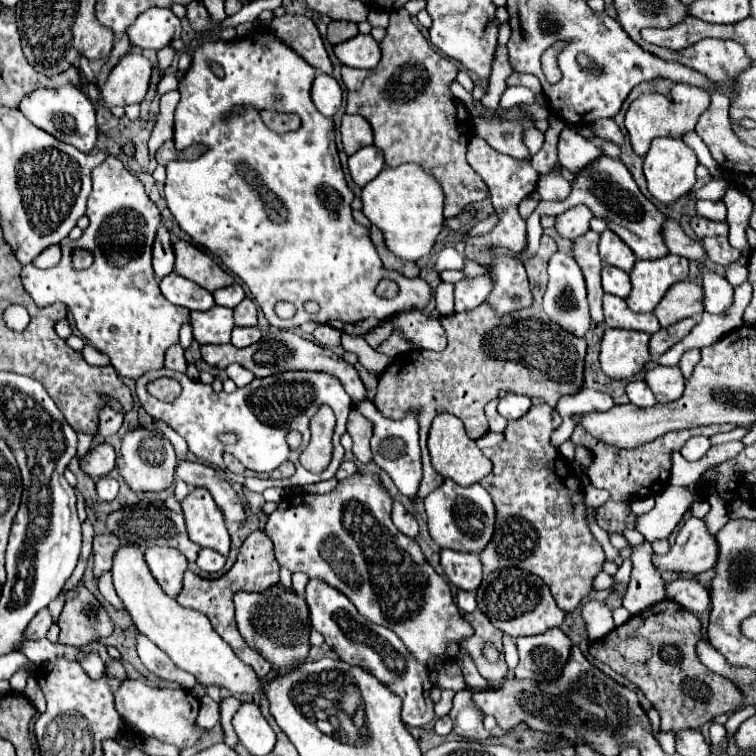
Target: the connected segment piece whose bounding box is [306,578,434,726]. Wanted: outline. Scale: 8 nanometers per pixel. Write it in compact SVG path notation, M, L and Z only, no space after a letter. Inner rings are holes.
M312 578L308 582L306 602L310 606L310 622L314 630L324 634L326 644L348 664L356 664L378 676L392 692L402 698L402 722L406 726L424 726L434 718L434 702L430 700L432 684L428 670L414 658L414 654L402 644L402 640L394 636L390 628L378 626L360 616L348 596L318 578Z

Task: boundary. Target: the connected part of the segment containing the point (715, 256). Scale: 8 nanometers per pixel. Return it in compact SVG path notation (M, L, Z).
M704 238L704 248L706 248L706 254L708 258L714 262L714 264L720 264L720 266L728 266L732 262L736 262L740 258L740 252L734 250L730 244L728 244L728 238Z

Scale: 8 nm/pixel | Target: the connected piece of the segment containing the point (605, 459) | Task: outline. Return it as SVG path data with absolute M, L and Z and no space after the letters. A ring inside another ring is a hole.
M714 424L696 428L680 430L680 432L670 432L664 434L662 438L644 444L640 448L634 450L618 450L614 446L606 446L598 440L592 440L590 436L586 436L586 432L582 432L582 428L576 428L572 434L572 442L574 446L586 446L588 450L592 450L594 460L588 468L588 478L596 488L604 488L610 492L612 500L622 500L622 498L646 498L646 496L656 496L660 494L666 486L668 486L668 478L670 478L670 466L672 466L672 452L682 448L684 442L692 436L714 436L714 434L729 432L737 426L734 424Z

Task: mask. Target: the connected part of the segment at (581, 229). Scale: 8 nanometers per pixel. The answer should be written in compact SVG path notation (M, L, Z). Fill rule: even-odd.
M580 204L580 206L574 206L574 208L566 210L564 214L556 216L556 230L560 236L574 240L590 230L592 218L594 218L592 212L584 204Z

